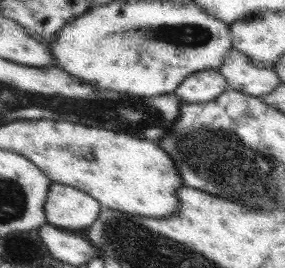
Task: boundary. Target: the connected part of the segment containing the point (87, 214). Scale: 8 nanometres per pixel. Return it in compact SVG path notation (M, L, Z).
M53 183L45 202L45 217L49 224L61 228L87 228L100 216L101 208L101 204L89 194Z

